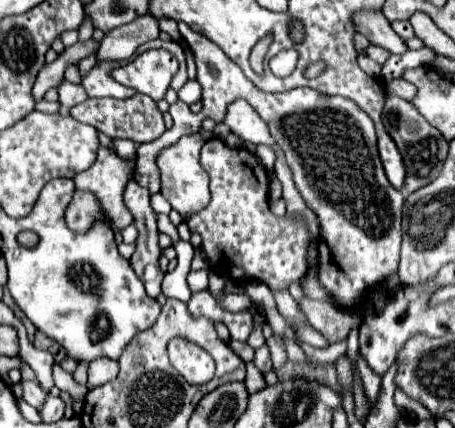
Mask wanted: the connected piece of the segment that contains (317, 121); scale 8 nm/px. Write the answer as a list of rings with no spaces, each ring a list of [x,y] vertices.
[[[182,22],[178,24],[178,30],[194,54],[198,66],[196,80],[202,84],[203,103],[202,110],[192,114],[188,106],[176,102],[180,104],[180,110],[172,110],[172,116],[174,120],[180,120],[180,136],[196,134],[204,118],[220,124],[228,104],[238,98],[252,102],[252,108],[268,124],[274,142],[284,152],[298,192],[318,218],[318,280],[338,308],[352,308],[366,290],[372,290],[398,272],[402,240],[400,222],[404,196],[386,180],[370,116],[352,100],[326,96],[312,88],[294,88],[282,94],[256,90],[244,72],[222,54],[214,42],[196,34]]]

